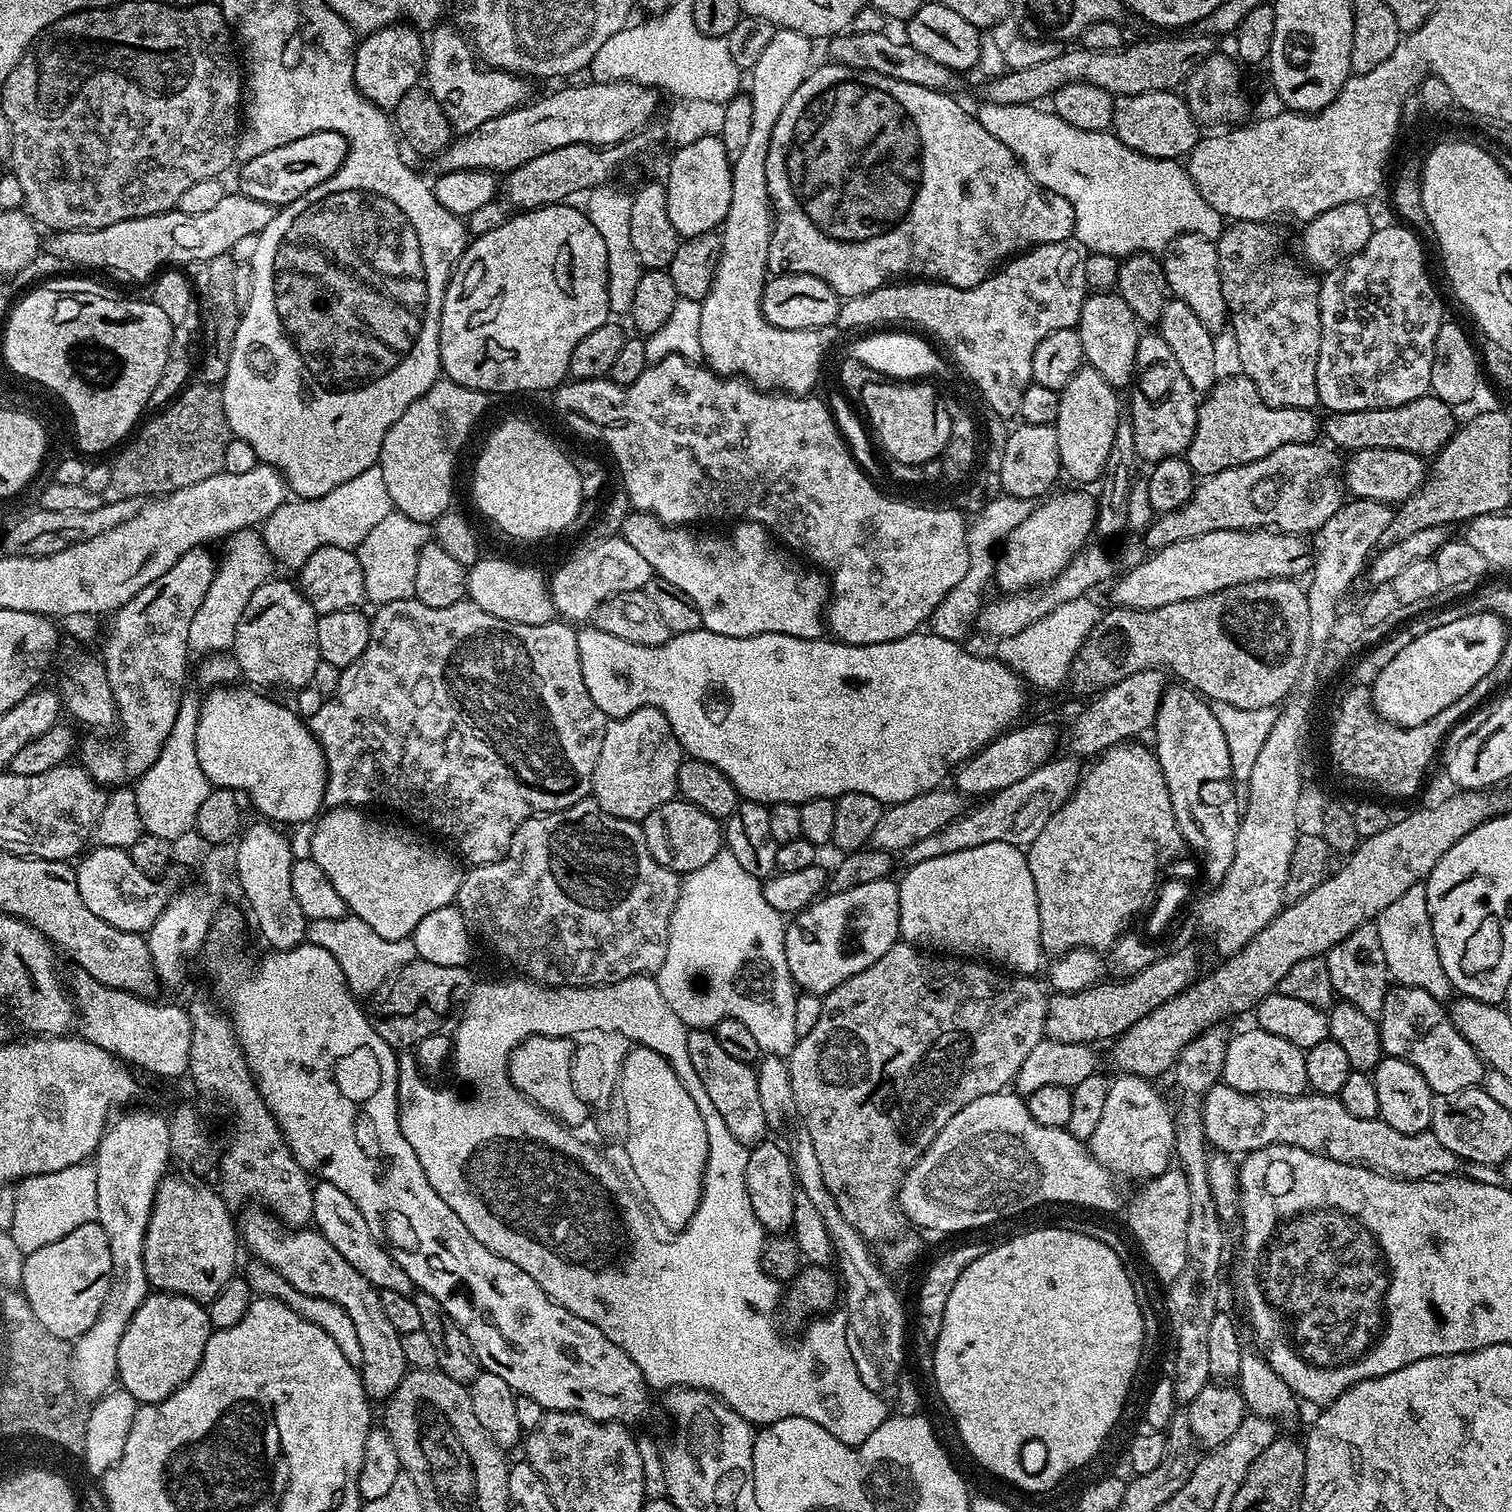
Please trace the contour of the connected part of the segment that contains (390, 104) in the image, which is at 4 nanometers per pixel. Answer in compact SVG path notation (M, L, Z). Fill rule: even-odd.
M397 22L380 28L377 32L369 32L357 43L354 53L354 82L358 90L370 102L385 110L394 110L406 90L417 87L421 83L426 55L426 40L420 36L413 25Z

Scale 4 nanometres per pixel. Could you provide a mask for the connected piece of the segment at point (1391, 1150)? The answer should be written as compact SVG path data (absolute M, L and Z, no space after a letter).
M1223 1082L1216 1084L1203 1096L1202 1111L1207 1135L1211 1137L1221 1153L1247 1154L1254 1150L1262 1150L1266 1146L1286 1144L1298 1146L1307 1152L1317 1152L1328 1156L1331 1160L1347 1164L1363 1164L1365 1168L1374 1168L1378 1172L1387 1172L1390 1176L1398 1176L1406 1180L1427 1180L1444 1178L1458 1165L1458 1158L1438 1138L1434 1138L1431 1130L1422 1134L1398 1134L1394 1126L1390 1126L1379 1118L1354 1118L1354 1114L1346 1111L1339 1096L1266 1096L1259 1092L1243 1092L1234 1090Z

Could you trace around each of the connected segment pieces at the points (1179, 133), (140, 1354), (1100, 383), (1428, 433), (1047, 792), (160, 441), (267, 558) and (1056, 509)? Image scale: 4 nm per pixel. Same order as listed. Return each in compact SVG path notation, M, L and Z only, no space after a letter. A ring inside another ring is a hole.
M1175 91L1117 96L1115 101L1111 131L1127 148L1133 148L1135 152L1150 158L1180 160L1187 157L1192 147L1202 138L1201 125L1188 108L1187 100Z
M153 1291L134 1310L130 1324L126 1326L126 1334L122 1334L122 1342L118 1342L118 1377L122 1387L136 1399L137 1405L157 1404L174 1390L178 1390L198 1370L198 1362L202 1362L202 1350L206 1350L206 1342L213 1334L213 1326L208 1317L207 1307L201 1301L191 1300L185 1296L176 1296L172 1292Z
M1087 366L1079 368L1074 374L1074 378L1070 378L1070 382L1066 382L1066 386L1061 390L1060 401L1058 402L1058 418L1056 419L1056 433L1058 434L1058 458L1060 459L1060 466L1065 477L1069 476L1072 480L1077 480L1077 485L1088 486L1084 484L1095 485L1097 481L1103 477L1104 467L1106 466L1106 457L1110 454L1110 446L1114 443L1114 430L1118 426L1118 422L1122 418L1122 412L1120 412L1120 400L1118 397L1117 389L1110 386L1110 382L1106 382L1106 378L1102 378L1102 374L1098 374L1098 370L1089 368Z
M1437 396L1418 397L1414 402L1406 402L1393 408L1375 408L1374 410L1342 410L1328 412L1322 420L1322 432L1327 443L1333 449L1345 448L1345 453L1355 454L1367 448L1382 450L1406 450L1415 456L1435 457L1448 440L1456 433L1458 419L1453 405L1442 402Z
M1064 754L1061 760L1052 758L1021 781L993 792L990 798L981 799L977 808L969 807L958 819L942 826L942 830L934 830L934 834L922 838L922 842L914 842L914 846L902 853L902 860L905 860L905 865L911 866L990 842L1006 842L1021 850L1027 849L1034 838L1038 838L1038 830L1042 830L1042 826L1046 826L1046 822L1050 822L1056 811L1072 797L1081 775L1082 764L1079 759L1068 754Z
M192 382L175 400L152 414L156 416L149 415L135 429L131 439L115 453L116 460L111 461L110 482L102 493L103 499L107 502L122 502L126 498L159 498L174 490L194 486L194 482L206 482L206 478L224 471L222 457L228 441L233 439L230 426L226 422L224 398L225 393L219 387L203 382Z
M243 528L227 537L228 553L219 561L214 580L206 590L206 598L202 606L198 606L198 614L194 614L194 622L190 622L188 647L193 653L207 654L223 652L231 649L238 622L242 619L242 610L246 610L246 602L258 586L273 575L274 561L267 550L266 542L256 528Z
M1076 491L1080 492L1062 492L1058 496L1057 494L1049 495L1047 499L1033 507L1026 522L1014 526L1012 533L1004 539L994 560L994 584L995 587L1000 587L1001 593L1027 592L1030 588L1048 584L1071 562L1073 556L1093 539L1096 527L1096 500L1084 493L1087 491Z

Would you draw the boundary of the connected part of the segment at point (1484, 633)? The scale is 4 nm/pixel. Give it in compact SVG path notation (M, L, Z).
M1492 612L1472 613L1429 630L1404 647L1371 685L1372 707L1380 719L1413 728L1430 722L1430 718L1446 710L1446 706L1454 706L1458 698L1477 686L1497 665L1510 633L1504 627L1505 619Z

